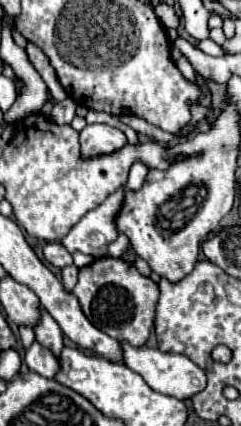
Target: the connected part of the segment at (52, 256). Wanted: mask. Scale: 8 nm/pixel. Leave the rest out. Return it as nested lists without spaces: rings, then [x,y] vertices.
[[[47,243],[45,249],[43,249],[43,255],[45,259],[55,265],[55,267],[67,267],[67,265],[73,265],[73,259],[71,259],[71,253],[61,245],[61,243]]]

